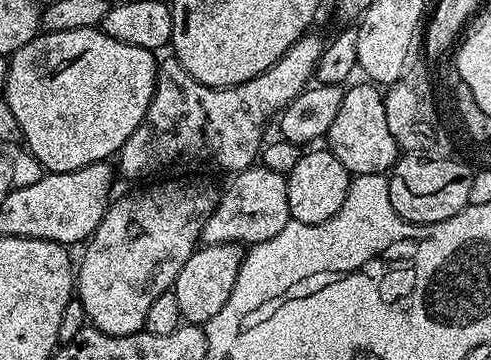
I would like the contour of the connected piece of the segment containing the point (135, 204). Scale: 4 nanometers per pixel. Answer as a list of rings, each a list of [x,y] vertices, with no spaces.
[[[162,181],[136,188],[139,190],[128,197],[116,196],[108,204],[101,223],[86,242],[83,262],[80,265],[78,262],[77,299],[85,307],[88,322],[103,333],[120,337],[143,329],[145,314],[149,312],[150,305],[174,286],[181,267],[189,263],[200,244],[205,223],[215,210],[217,193],[213,190],[203,185]]]

